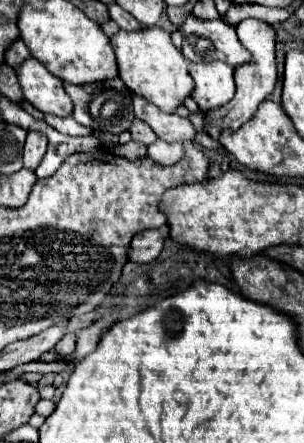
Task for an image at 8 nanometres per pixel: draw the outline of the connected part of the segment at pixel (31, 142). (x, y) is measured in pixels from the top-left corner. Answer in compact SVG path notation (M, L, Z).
M29 132L27 134L27 142L25 142L25 150L23 150L23 162L25 168L35 170L41 162L41 158L47 152L47 136L41 132Z

